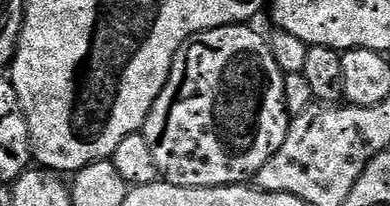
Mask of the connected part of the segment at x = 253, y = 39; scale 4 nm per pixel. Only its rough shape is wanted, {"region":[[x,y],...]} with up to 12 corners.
{"region":[[267,36],[179,49],[140,132],[165,182],[253,180],[292,118]]}

